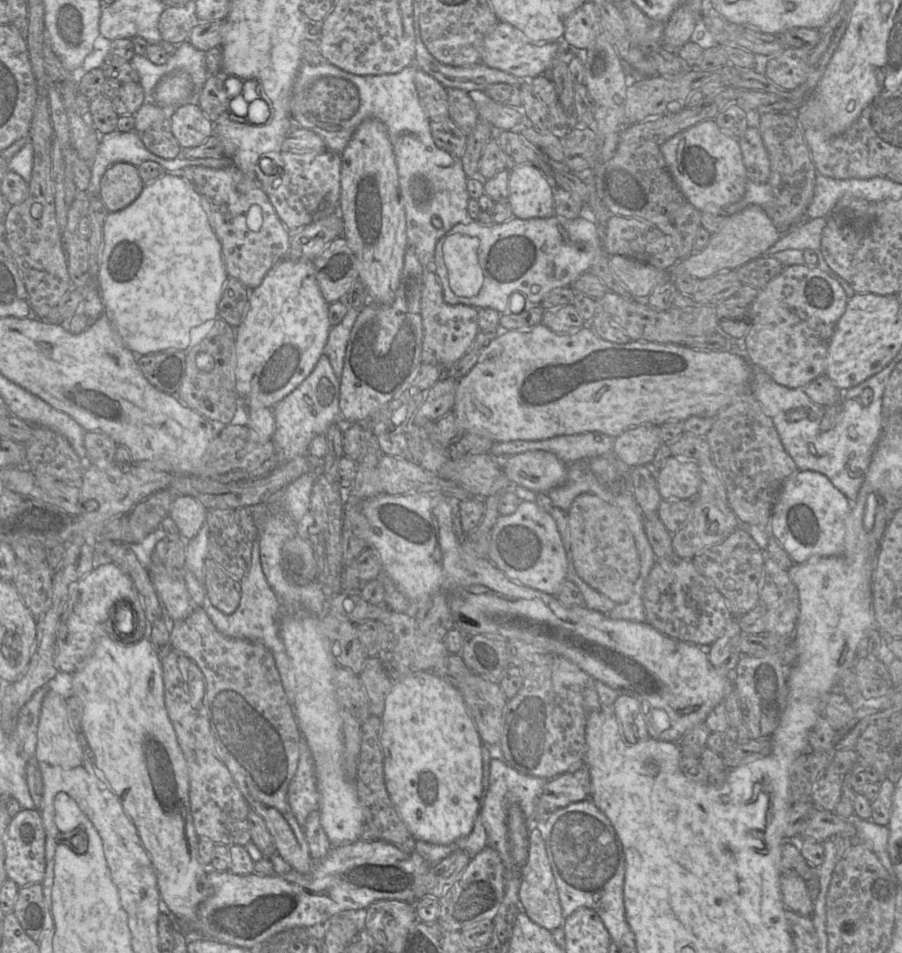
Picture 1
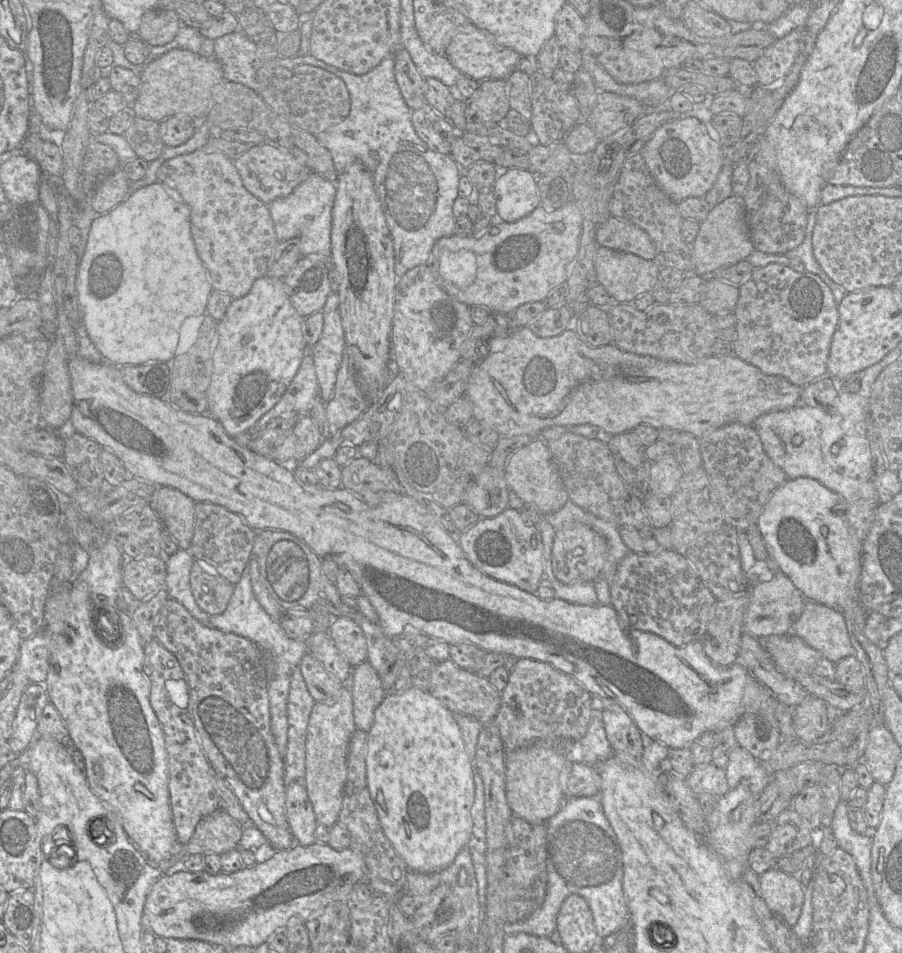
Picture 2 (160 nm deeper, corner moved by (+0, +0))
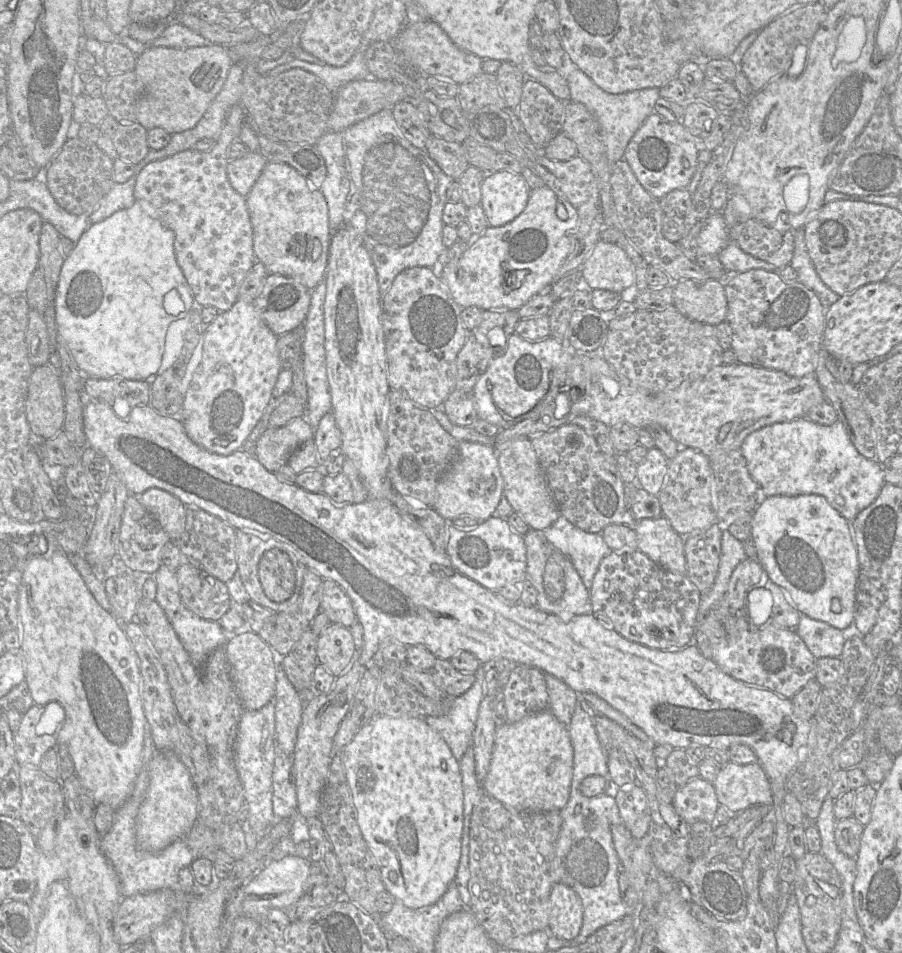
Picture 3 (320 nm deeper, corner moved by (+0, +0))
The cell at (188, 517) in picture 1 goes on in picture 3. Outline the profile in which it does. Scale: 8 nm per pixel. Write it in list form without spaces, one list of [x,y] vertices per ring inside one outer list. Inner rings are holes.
[[[149,488],[139,495],[139,500],[172,542],[181,536],[185,528],[187,506],[177,497],[160,488]]]

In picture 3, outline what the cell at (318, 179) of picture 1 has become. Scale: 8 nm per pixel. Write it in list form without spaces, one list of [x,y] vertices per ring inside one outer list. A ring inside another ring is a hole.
[[[249,151],[244,156],[229,160],[227,175],[232,187],[246,197],[262,173],[268,160],[260,151]]]

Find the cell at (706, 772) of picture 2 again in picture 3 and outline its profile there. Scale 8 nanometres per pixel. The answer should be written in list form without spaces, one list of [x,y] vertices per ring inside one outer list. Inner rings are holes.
[[[699,776],[677,789],[672,804],[688,826],[696,822],[713,823],[720,805],[713,783]]]

